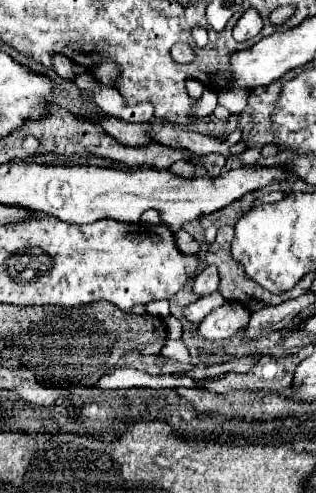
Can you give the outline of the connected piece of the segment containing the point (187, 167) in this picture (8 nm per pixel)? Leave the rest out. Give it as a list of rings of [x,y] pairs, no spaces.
[[[177,161],[177,163],[171,167],[171,171],[177,173],[177,175],[183,175],[183,177],[193,177],[195,165],[193,165],[193,161]]]

